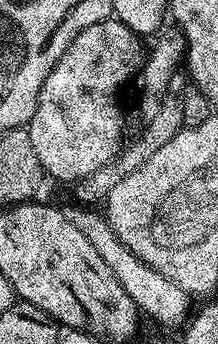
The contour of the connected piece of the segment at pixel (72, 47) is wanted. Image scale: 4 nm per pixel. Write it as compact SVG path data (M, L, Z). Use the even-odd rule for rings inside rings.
M108 19L101 23L93 23L93 27L85 27L85 31L81 31L77 35L77 39L73 39L73 43L69 43L69 47L61 55L61 59L57 59L57 63L53 67L53 71L49 71L49 75L45 79L45 83L39 92L39 102L35 108L35 114L31 120L31 124L26 126L30 139L33 141L33 148L40 160L41 167L44 169L48 178L56 177L59 181L75 181L82 182L83 178L91 177L93 171L97 171L101 167L105 167L109 162L115 160L120 152L123 141L123 113L119 110L119 88L123 84L130 82L136 76L137 70L142 66L145 60L145 45L141 42L140 34L133 32L125 23L121 23L118 19Z

